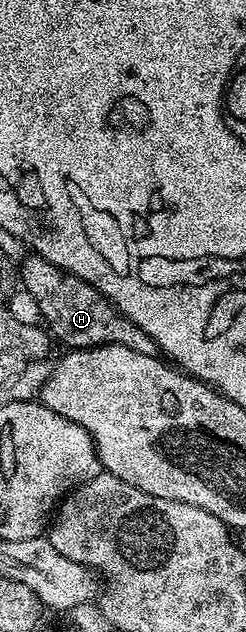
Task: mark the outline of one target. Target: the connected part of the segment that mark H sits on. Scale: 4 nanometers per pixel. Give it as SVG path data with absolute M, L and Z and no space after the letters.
M27 254L20 264L20 283L25 291L32 293L36 305L40 305L42 323L48 328L49 334L57 342L59 339L67 343L67 348L128 345L136 349L136 353L155 354L154 342L135 323L124 318L110 300L88 285L88 281L52 265L44 256Z

